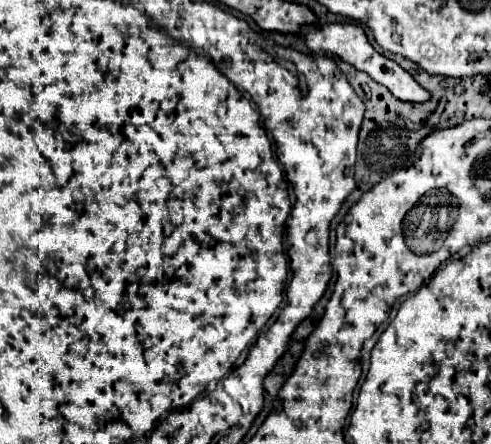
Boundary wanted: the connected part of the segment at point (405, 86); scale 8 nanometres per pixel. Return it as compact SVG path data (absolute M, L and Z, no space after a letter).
M328 23L328 25L318 25L318 27L306 27L302 33L302 39L306 41L306 45L314 51L320 53L320 49L324 53L332 53L338 55L342 61L354 65L356 69L368 73L376 83L388 87L388 91L398 97L400 101L412 101L412 103L424 103L430 99L430 91L426 91L424 87L420 87L412 75L408 71L404 71L398 63L394 63L392 59L386 59L384 55L380 55L370 43L368 37L364 33L362 27L352 25L352 23Z

